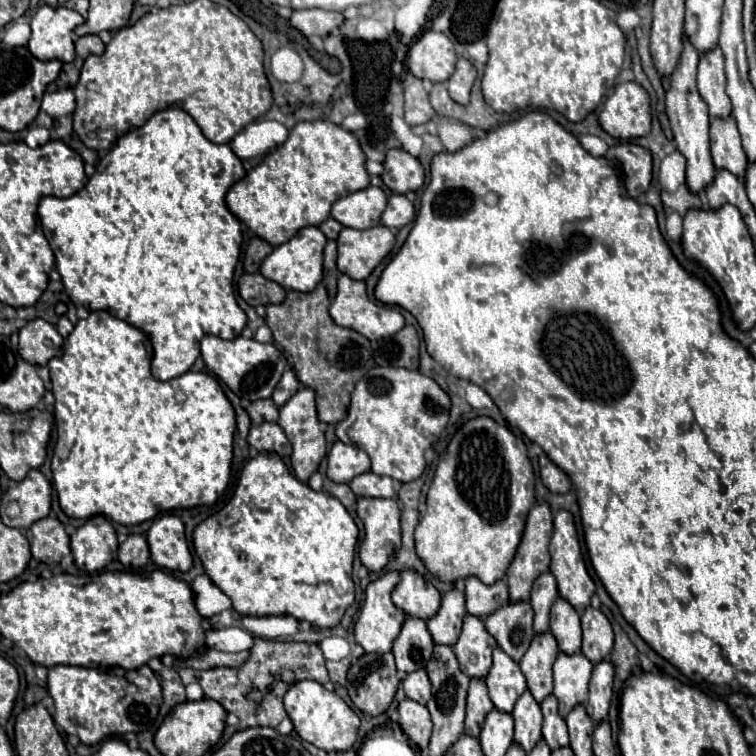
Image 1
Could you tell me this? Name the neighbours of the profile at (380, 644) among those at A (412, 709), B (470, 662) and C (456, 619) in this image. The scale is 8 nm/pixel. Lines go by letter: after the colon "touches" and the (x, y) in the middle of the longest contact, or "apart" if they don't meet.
A: apart
B: apart
C: apart

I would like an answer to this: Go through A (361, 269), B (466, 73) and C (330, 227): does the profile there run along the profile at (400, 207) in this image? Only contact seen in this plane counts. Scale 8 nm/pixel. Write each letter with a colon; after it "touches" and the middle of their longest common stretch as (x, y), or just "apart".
A: touches (387, 227)
B: apart
C: apart

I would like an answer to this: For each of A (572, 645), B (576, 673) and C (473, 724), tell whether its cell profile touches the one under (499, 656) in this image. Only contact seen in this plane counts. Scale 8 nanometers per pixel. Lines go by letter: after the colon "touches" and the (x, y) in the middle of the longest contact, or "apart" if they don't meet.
A: apart
B: apart
C: touches (488, 692)

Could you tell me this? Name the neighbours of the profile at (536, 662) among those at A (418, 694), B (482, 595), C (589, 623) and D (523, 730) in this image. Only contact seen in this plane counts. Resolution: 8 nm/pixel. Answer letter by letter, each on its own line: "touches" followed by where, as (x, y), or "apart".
A: apart
B: apart
C: apart
D: touches (533, 696)

